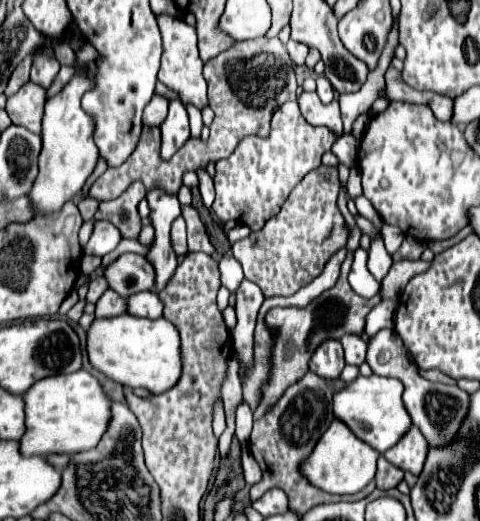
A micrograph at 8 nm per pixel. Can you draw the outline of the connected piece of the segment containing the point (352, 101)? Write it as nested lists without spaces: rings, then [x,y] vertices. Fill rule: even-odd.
[[[393,26],[391,34],[389,34],[389,46],[385,48],[385,52],[381,54],[381,60],[377,64],[377,68],[373,72],[369,72],[367,82],[361,86],[359,92],[355,94],[345,94],[339,96],[339,104],[341,104],[341,116],[343,116],[343,134],[351,134],[353,132],[353,122],[357,120],[357,116],[367,114],[371,104],[377,100],[379,90],[385,86],[385,68],[391,62],[393,50],[397,46],[397,26]]]

